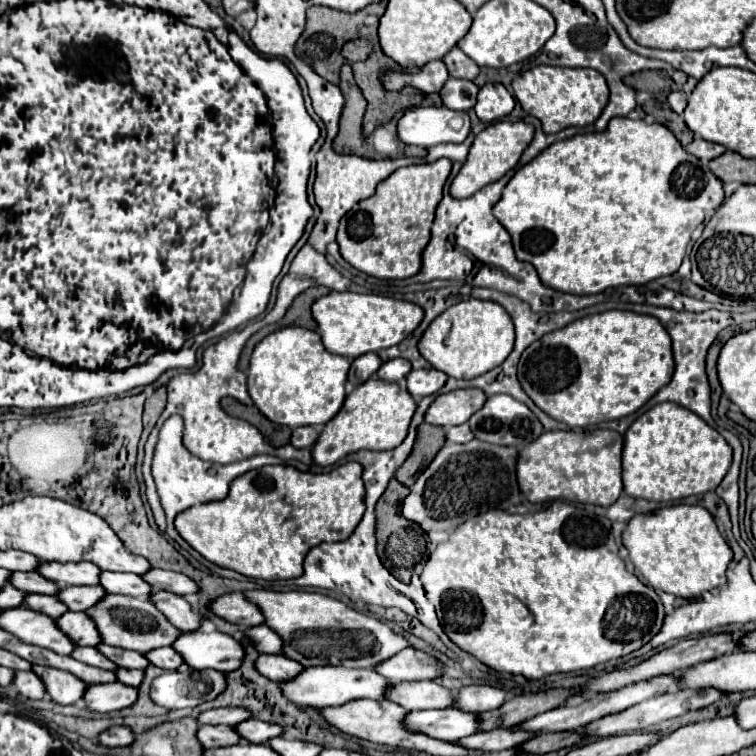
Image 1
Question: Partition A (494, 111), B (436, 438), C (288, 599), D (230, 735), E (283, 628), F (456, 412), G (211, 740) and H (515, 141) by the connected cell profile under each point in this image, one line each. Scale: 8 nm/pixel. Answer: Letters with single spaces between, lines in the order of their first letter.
A
B
C E
D G
F
H

